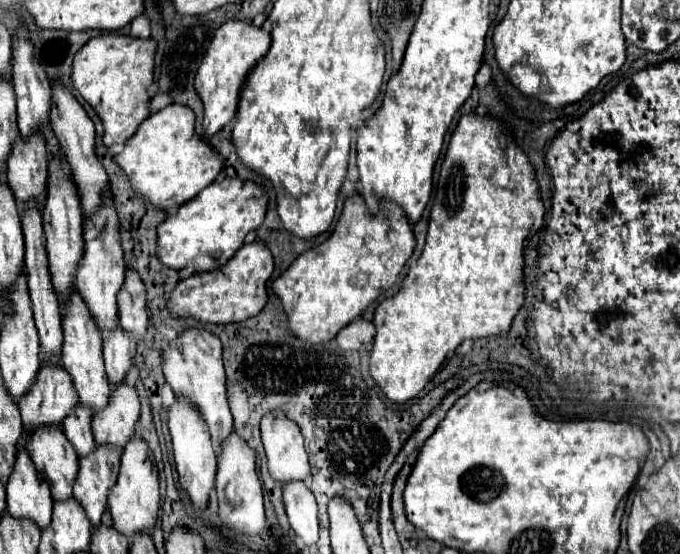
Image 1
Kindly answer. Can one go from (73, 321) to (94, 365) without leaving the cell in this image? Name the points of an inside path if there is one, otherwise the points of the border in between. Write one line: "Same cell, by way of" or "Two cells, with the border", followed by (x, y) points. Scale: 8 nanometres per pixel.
Same cell, by way of (81, 332), (88, 358)

